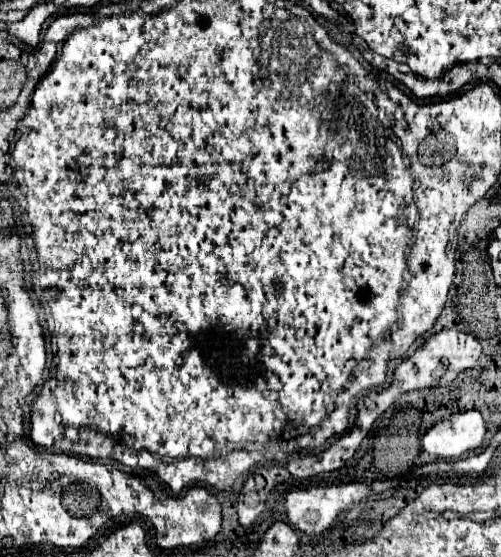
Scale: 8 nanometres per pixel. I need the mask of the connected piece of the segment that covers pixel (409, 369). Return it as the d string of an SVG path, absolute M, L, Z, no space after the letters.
M458 330L436 332L426 340L424 348L416 350L408 360L404 360L396 368L396 372L402 372L402 394L430 386L448 386L462 370L478 366L480 356L482 356L482 346L474 336Z

